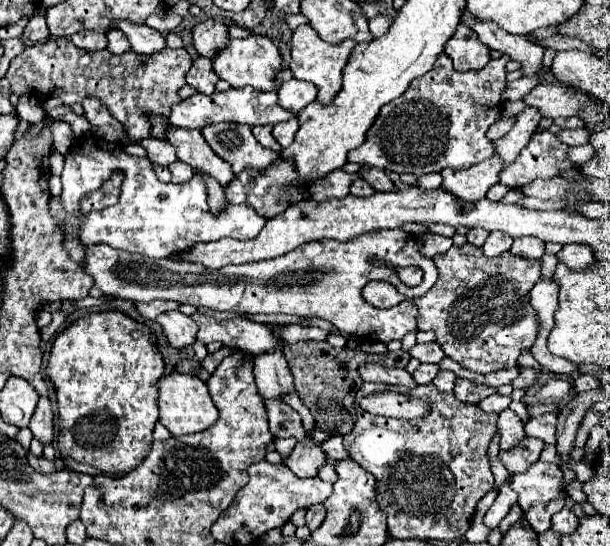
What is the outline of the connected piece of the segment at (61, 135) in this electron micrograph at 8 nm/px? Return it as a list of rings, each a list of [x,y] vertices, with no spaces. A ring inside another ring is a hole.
[[[44,116],[44,120],[48,120],[48,128],[50,128],[52,138],[54,138],[54,148],[60,154],[66,154],[72,148],[72,144],[74,144],[74,136],[72,136],[70,124],[62,122],[62,120],[54,120],[50,116]]]

